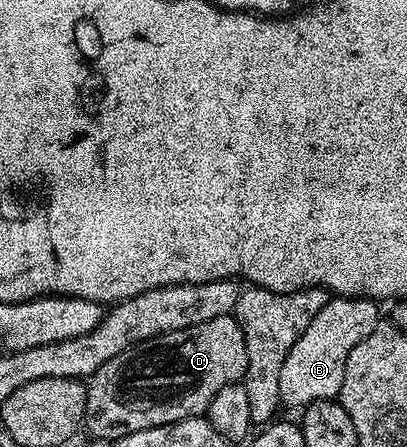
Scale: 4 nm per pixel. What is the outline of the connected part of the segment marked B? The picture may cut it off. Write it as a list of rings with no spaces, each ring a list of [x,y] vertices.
[[[336,296],[314,314],[314,322],[302,330],[298,342],[290,346],[286,362],[282,362],[282,375],[278,378],[280,403],[285,409],[303,410],[319,400],[335,401],[342,390],[342,374],[346,374],[346,358],[350,350],[362,342],[381,323],[381,305],[363,296]]]

